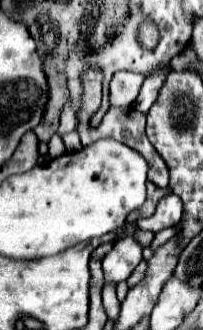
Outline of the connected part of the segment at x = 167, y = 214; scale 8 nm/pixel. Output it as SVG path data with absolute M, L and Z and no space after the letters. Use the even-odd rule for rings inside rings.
M169 194L169 196L165 196L165 198L159 200L155 214L151 218L141 218L137 222L137 226L141 230L159 232L163 228L177 226L177 222L181 220L181 216L183 216L183 204L181 204L181 200L177 198L177 194Z

